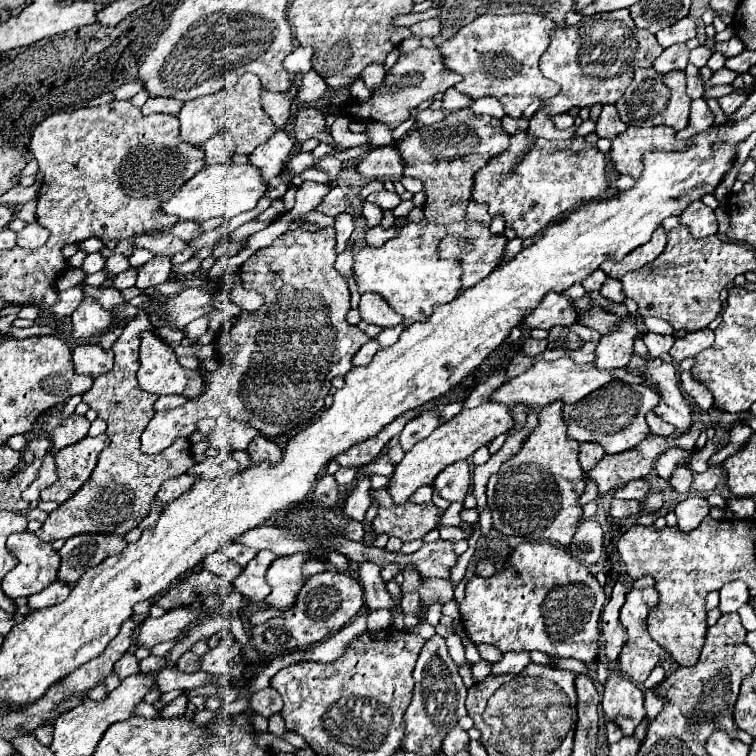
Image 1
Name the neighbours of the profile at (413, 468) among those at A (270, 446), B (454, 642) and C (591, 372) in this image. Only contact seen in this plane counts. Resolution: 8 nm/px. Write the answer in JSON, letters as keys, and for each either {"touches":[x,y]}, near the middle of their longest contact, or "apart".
{"A":"apart","B":"apart","C":{"touches":[499,402]}}

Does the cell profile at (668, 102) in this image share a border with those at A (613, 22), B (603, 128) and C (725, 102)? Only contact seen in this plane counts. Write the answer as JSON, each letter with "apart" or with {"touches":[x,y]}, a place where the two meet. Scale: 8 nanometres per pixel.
{"A":{"touches":[633,71]},"B":{"touches":[619,115]},"C":"apart"}

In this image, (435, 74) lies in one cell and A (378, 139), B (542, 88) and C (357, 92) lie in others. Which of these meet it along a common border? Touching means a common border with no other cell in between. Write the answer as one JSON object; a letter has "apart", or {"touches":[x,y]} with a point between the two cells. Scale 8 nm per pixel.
{"A":{"touches":[383,122]},"B":{"touches":[450,68]},"C":{"touches":[362,102]}}

